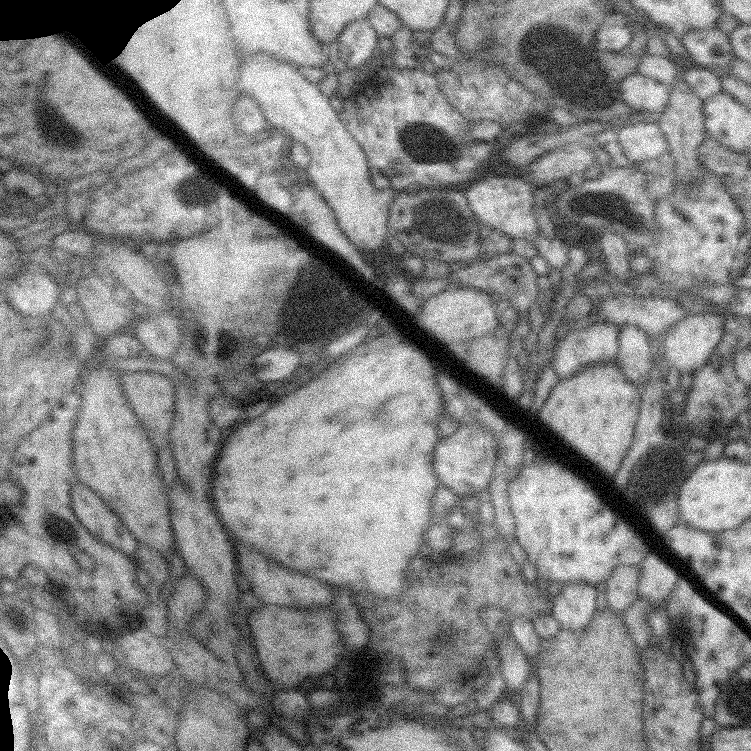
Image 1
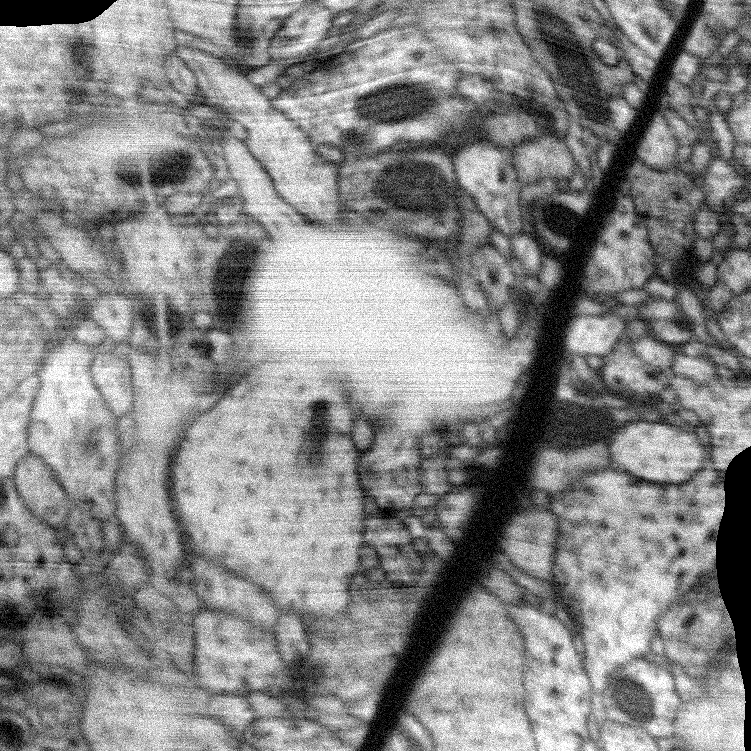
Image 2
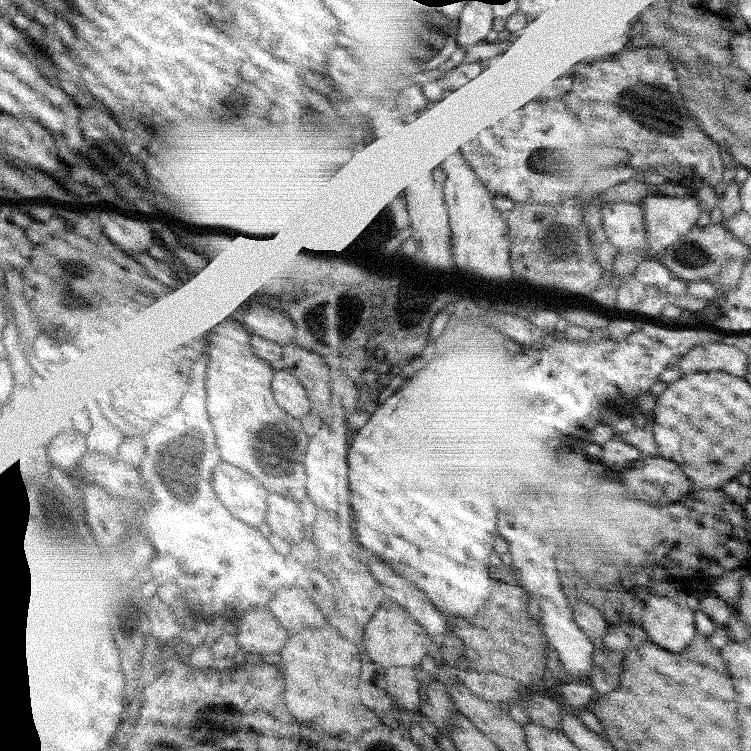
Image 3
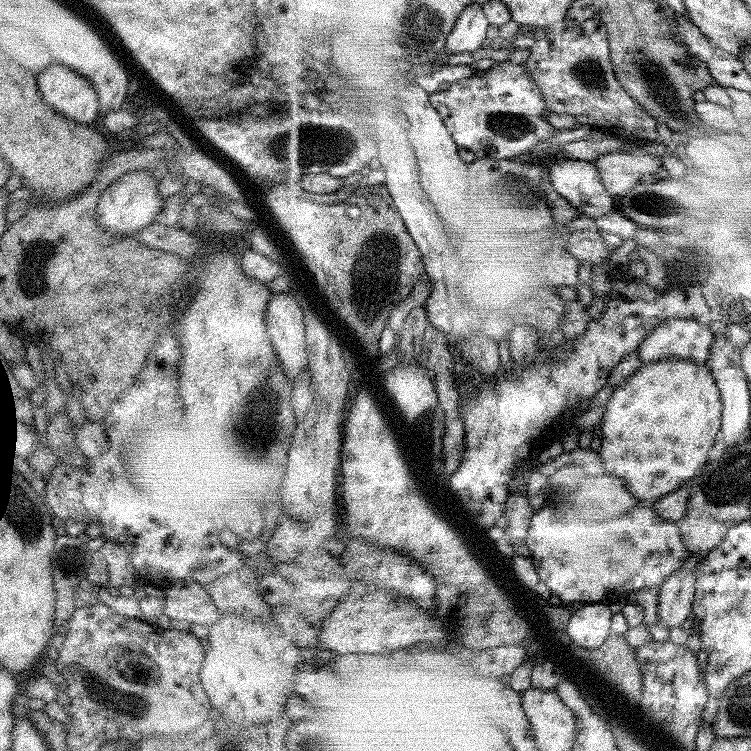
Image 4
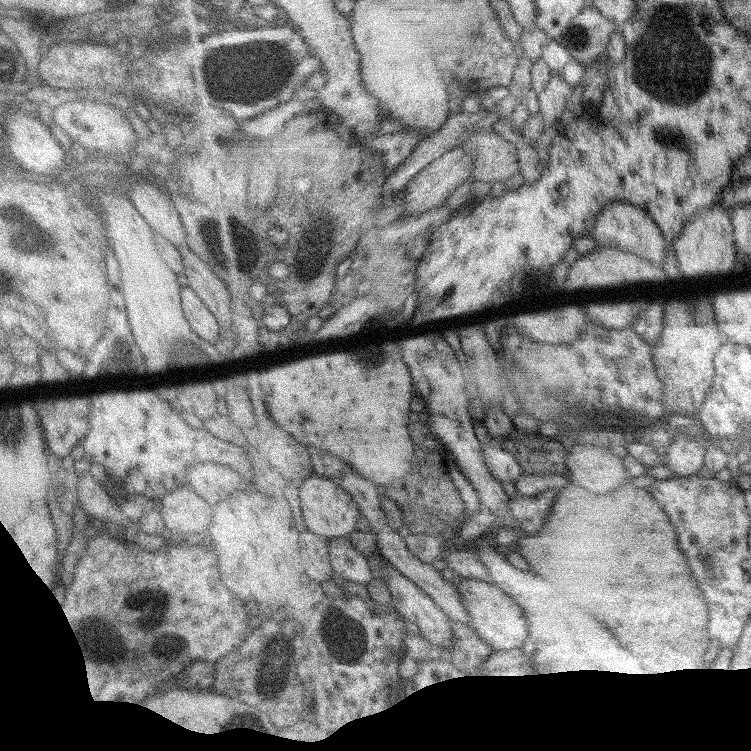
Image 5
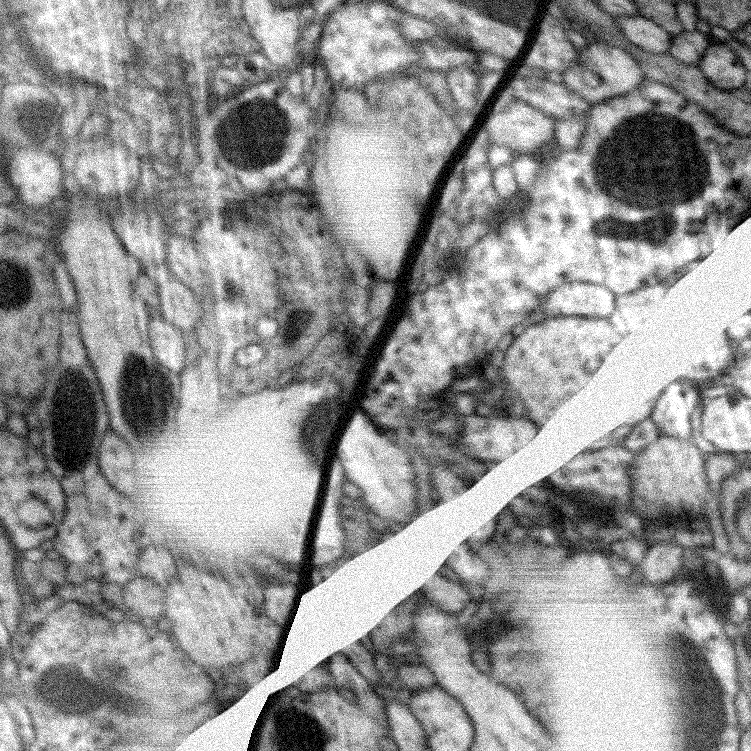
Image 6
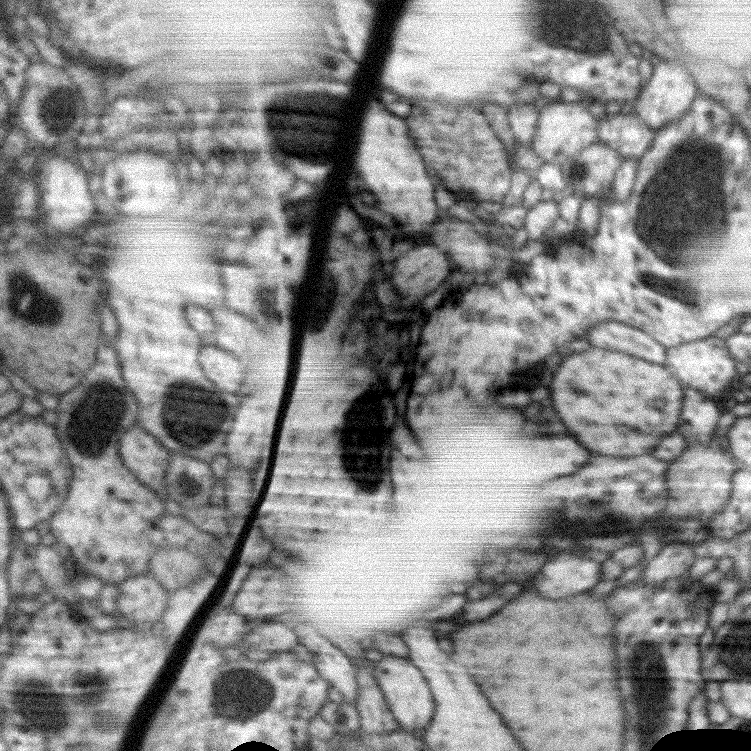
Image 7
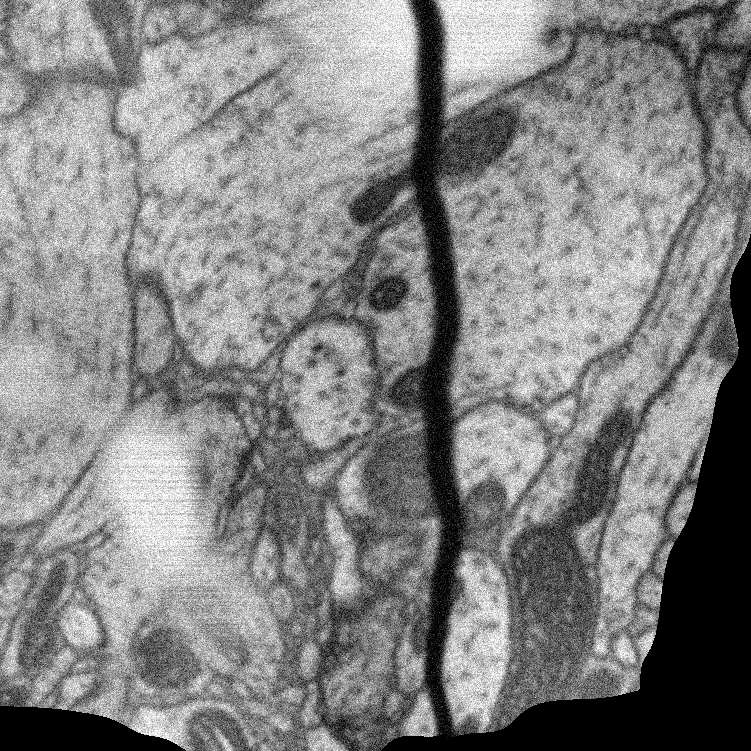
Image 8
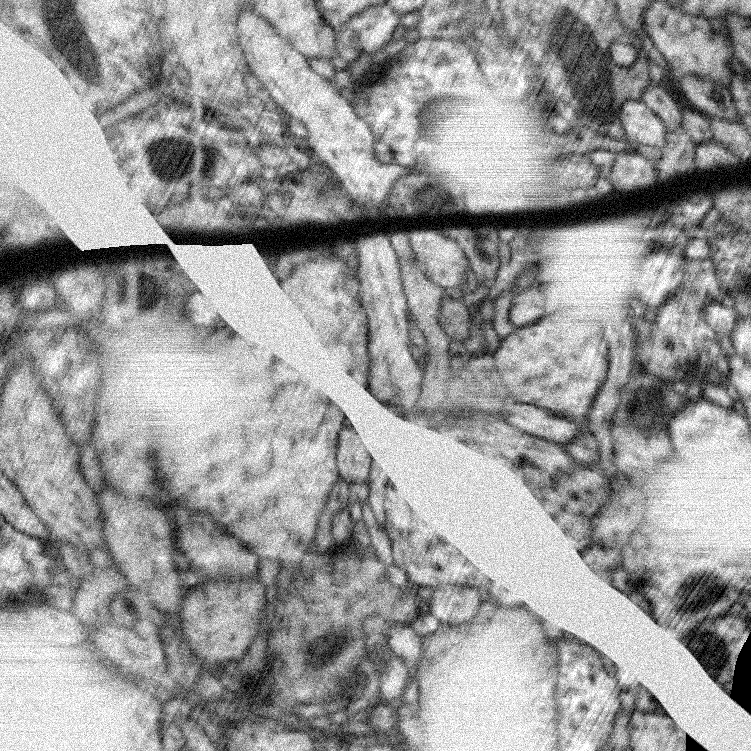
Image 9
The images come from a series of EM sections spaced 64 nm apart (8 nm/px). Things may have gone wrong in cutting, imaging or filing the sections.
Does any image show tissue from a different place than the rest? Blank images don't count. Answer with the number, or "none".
8

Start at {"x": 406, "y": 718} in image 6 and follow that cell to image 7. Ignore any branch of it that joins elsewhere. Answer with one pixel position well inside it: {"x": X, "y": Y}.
{"x": 375, "y": 714}

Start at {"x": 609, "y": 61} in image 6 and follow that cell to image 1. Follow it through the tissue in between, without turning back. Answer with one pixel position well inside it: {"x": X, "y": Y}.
{"x": 642, "y": 141}

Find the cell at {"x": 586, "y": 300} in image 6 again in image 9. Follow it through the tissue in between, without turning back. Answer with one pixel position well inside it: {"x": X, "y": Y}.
{"x": 532, "y": 305}

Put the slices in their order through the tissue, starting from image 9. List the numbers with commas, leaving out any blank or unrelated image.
9, 1, 2, 4, 3, 5, 7, 6

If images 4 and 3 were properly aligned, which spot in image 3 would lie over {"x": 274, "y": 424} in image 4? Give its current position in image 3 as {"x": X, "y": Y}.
{"x": 291, "y": 451}

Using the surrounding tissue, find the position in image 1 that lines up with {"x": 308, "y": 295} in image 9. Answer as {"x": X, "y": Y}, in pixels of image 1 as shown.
{"x": 347, "y": 376}

